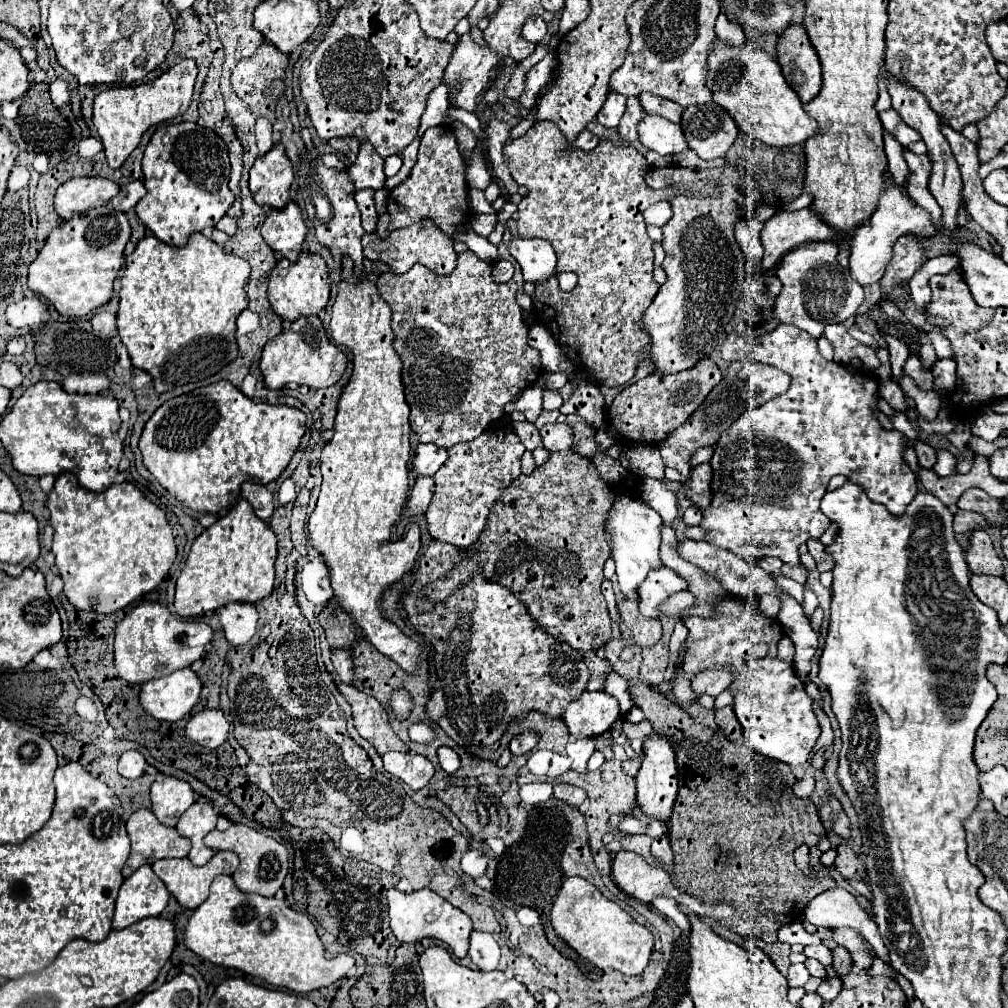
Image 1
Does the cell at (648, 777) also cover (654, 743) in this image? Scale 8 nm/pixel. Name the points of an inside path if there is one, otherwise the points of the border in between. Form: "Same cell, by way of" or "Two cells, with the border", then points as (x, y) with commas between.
Same cell, by way of (656, 761)

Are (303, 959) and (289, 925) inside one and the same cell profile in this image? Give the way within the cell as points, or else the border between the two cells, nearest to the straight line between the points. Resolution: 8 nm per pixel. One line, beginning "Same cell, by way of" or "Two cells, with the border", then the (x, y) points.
Same cell, by way of (297, 944)

